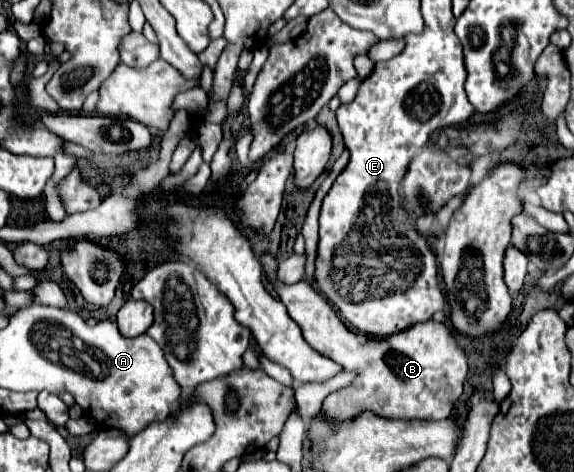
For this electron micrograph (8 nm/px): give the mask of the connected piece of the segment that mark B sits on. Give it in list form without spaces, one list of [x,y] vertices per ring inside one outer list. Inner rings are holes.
[[[265,254],[261,260],[269,280],[275,284],[281,302],[285,304],[289,316],[299,324],[299,328],[303,330],[303,338],[307,340],[307,344],[311,348],[315,348],[319,354],[335,360],[337,364],[343,366],[343,370],[353,370],[357,376],[355,380],[337,390],[331,392],[325,402],[325,414],[331,418],[347,418],[351,414],[357,414],[359,410],[375,410],[377,414],[383,416],[401,416],[401,418],[429,418],[429,416],[451,416],[459,396],[463,394],[463,378],[467,376],[467,358],[463,354],[463,350],[457,346],[456,333],[452,328],[447,328],[441,322],[435,320],[427,320],[427,322],[419,322],[415,326],[411,326],[409,330],[403,330],[399,334],[391,334],[387,338],[373,338],[373,336],[365,336],[365,334],[357,334],[351,332],[335,314],[335,310],[331,308],[331,304],[319,294],[315,292],[315,288],[307,282],[299,282],[293,286],[287,286],[283,282],[277,280],[275,276],[275,268],[277,262],[273,260],[271,254]]]

